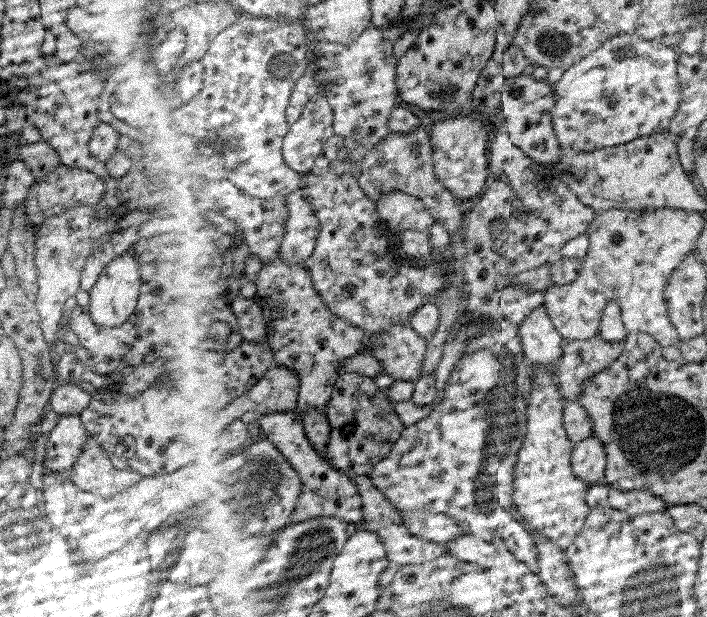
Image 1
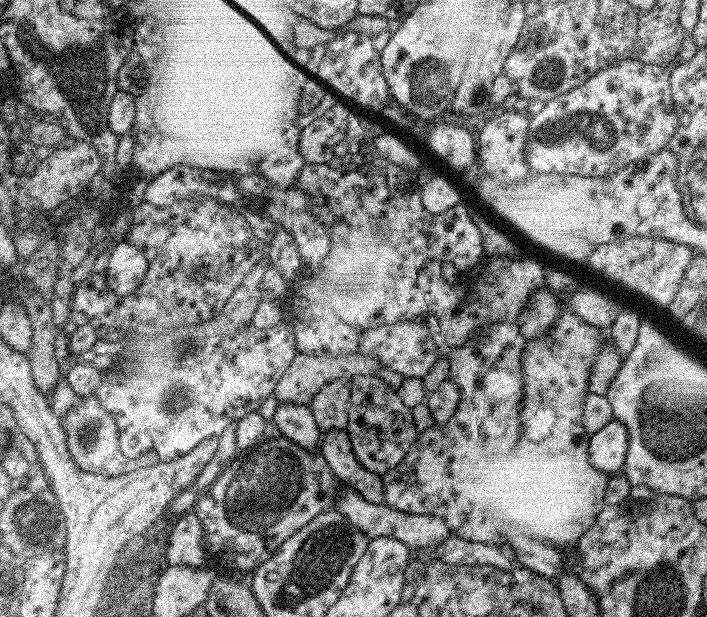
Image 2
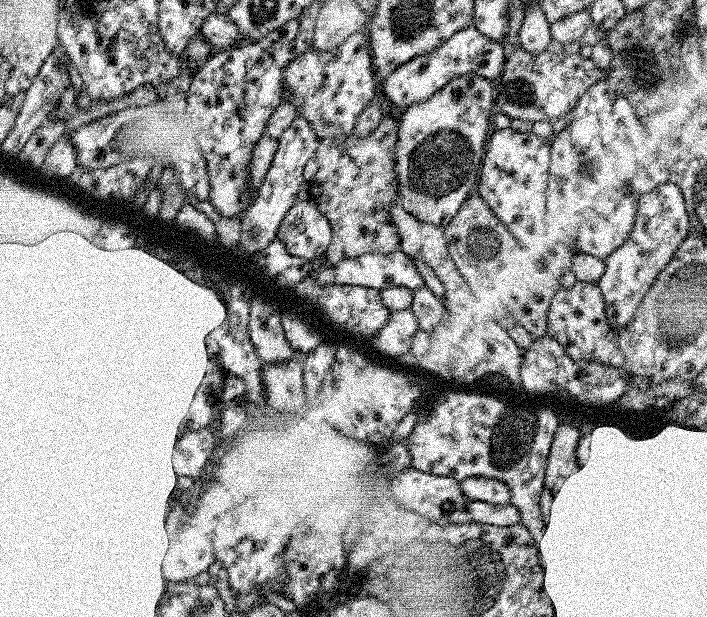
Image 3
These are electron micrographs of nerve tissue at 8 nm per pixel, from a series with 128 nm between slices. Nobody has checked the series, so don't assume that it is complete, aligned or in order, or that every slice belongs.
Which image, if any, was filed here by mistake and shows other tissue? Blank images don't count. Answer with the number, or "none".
none

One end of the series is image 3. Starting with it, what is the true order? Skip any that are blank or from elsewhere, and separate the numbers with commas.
3, 1, 2

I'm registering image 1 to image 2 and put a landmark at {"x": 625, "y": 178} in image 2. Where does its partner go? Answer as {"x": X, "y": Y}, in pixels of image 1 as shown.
{"x": 640, "y": 149}

